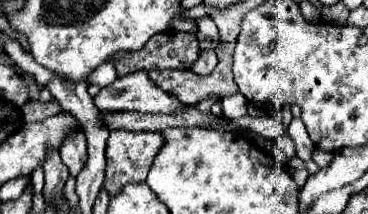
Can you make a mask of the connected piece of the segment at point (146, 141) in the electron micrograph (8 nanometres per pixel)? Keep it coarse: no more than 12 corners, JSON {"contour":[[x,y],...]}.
{"contour":[[111,131],[103,185],[109,195],[143,183],[159,133]]}

